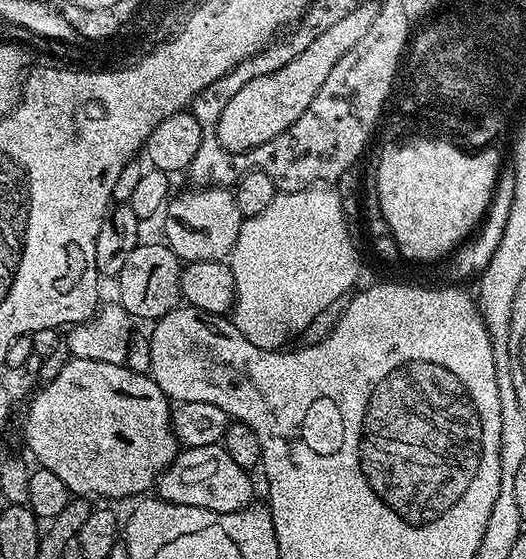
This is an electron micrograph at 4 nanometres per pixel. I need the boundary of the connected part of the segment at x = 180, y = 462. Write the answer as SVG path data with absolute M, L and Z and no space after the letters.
M218 444L183 447L167 470L159 476L158 498L173 505L209 509L213 513L237 513L252 506L255 487L249 471L237 465L226 449Z

